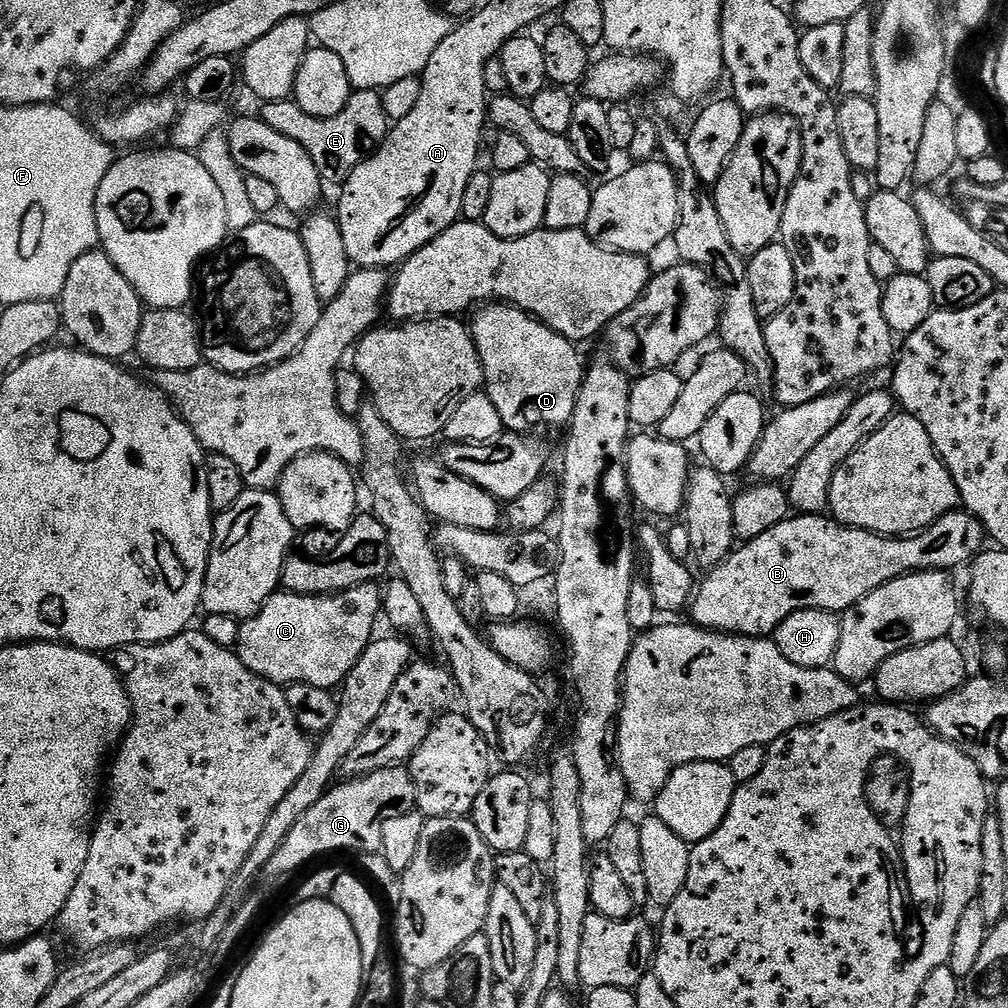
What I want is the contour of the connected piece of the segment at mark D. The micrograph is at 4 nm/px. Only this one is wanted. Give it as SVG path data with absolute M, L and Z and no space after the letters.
M503 302L487 303L478 311L480 312L477 316L470 320L470 327L479 357L482 358L484 392L497 407L498 416L502 418L505 429L526 434L538 426L565 427L573 416L586 371L584 362L581 362L575 349L575 343L550 330L531 313Z

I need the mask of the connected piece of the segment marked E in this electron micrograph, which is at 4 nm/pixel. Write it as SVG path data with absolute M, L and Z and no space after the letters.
M353 91L351 98L334 114L334 118L314 118L298 106L295 99L269 100L258 112L259 119L266 122L278 134L286 134L286 138L294 138L310 159L314 166L318 166L321 181L329 185L343 185L356 167L368 159L380 144L387 138L390 131L390 121L384 113L384 97L379 91L361 92Z

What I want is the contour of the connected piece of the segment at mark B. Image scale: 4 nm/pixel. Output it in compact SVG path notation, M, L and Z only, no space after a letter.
M963 510L948 512L924 531L899 538L851 528L824 514L796 514L766 530L766 534L758 534L758 538L741 543L721 564L711 569L705 575L708 577L701 584L699 581L695 589L690 605L690 620L697 628L707 628L713 632L768 638L783 620L790 618L792 612L817 608L842 614L866 598L866 594L900 576L911 576L913 572L953 570L959 564L967 565L980 555L985 544L984 527Z

